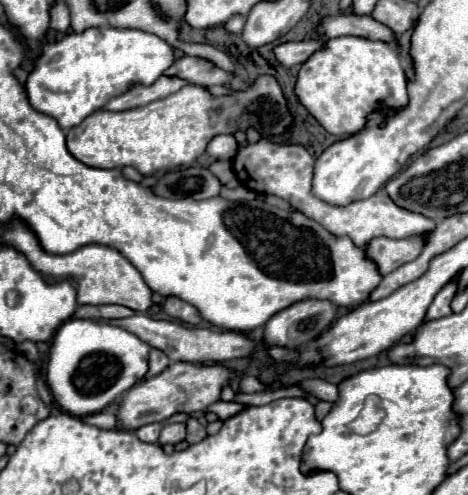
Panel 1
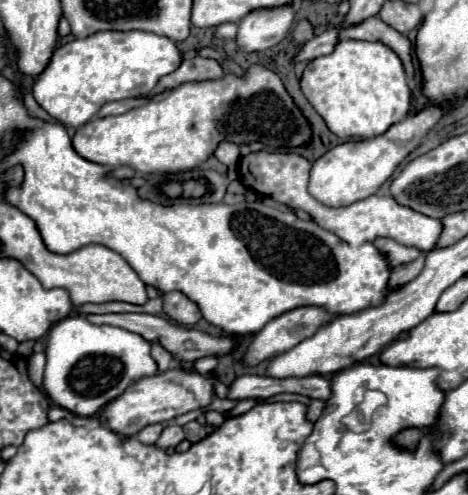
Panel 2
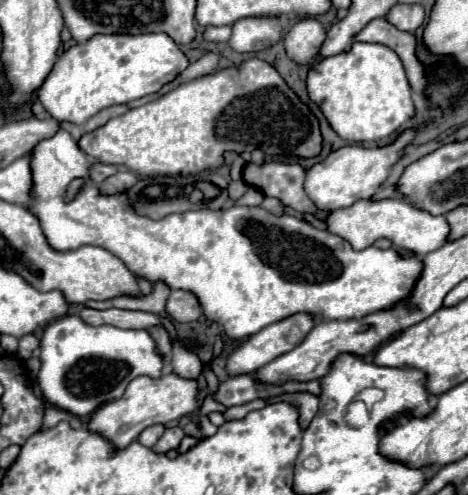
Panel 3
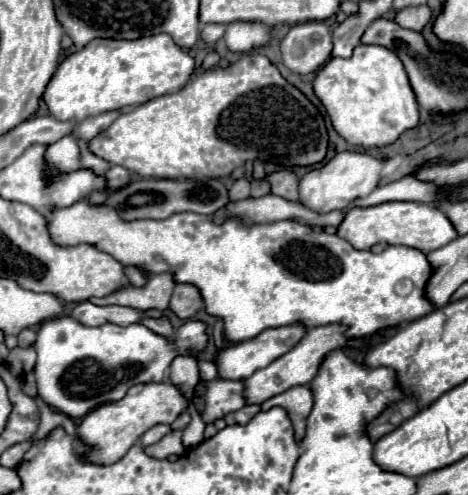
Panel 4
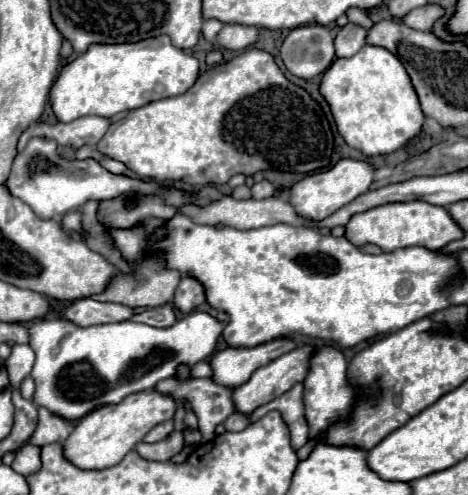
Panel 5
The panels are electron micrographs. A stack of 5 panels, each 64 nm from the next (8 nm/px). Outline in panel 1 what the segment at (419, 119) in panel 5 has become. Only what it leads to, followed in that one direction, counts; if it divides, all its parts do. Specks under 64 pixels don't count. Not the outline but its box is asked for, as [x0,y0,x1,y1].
[296,36,406,136]

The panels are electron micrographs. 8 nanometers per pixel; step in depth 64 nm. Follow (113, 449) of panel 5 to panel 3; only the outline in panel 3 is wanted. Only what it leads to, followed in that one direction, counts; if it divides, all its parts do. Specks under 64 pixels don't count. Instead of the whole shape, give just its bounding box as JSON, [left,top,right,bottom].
[88,372,200,448]

